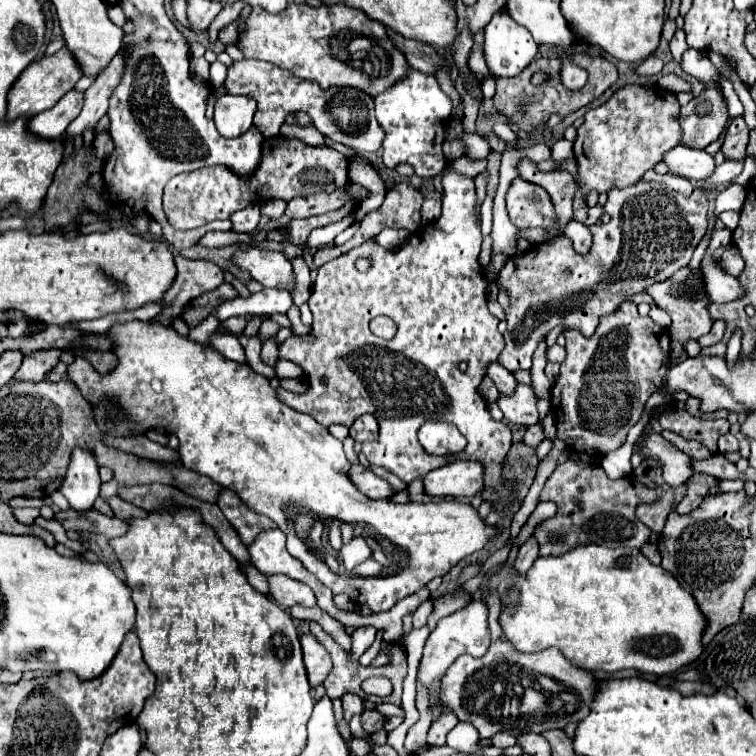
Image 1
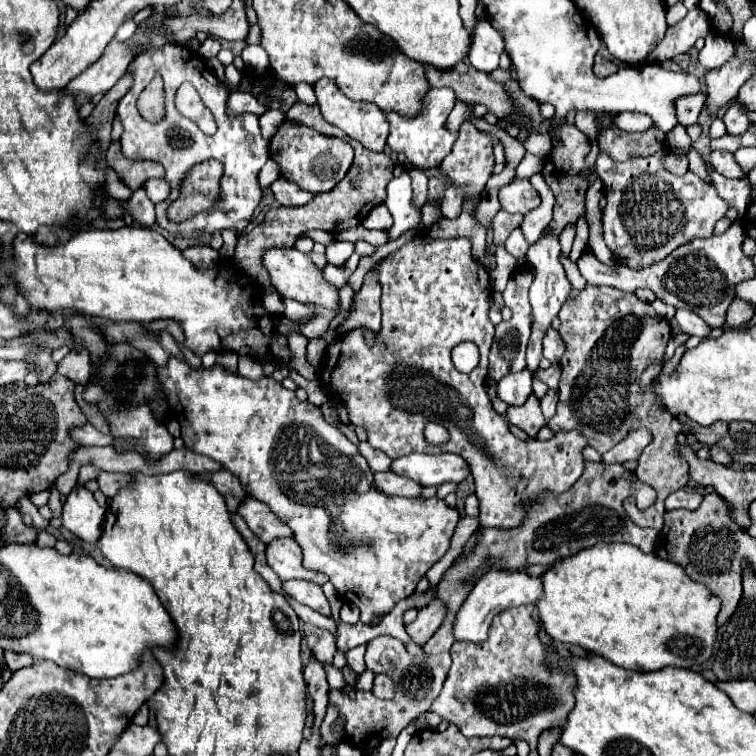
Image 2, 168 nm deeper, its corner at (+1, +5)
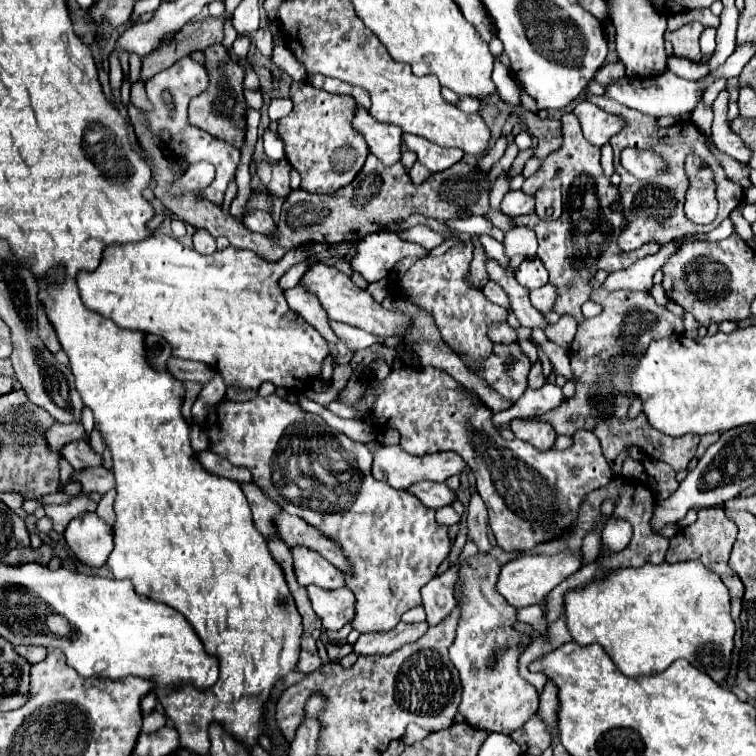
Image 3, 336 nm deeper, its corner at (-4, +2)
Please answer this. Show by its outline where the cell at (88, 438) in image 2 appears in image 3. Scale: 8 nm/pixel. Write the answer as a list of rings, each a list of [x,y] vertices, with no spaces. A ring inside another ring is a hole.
[[[56,424],[46,432],[46,440],[52,450],[60,450],[64,444],[74,440],[86,440],[88,434],[82,424]]]

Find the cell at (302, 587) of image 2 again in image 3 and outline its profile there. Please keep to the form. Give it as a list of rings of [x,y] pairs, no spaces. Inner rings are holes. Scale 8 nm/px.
[[[306,586],[314,612],[322,618],[326,630],[338,632],[346,622],[354,618],[354,594],[348,588],[324,590],[318,586]]]

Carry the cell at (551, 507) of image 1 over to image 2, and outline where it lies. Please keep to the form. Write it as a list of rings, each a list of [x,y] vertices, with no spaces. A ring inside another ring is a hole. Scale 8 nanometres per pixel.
[[[435,599],[429,607],[421,609],[419,615],[417,615],[417,619],[413,623],[405,625],[405,629],[407,629],[409,637],[413,639],[413,643],[423,645],[441,627],[445,611],[447,609],[445,609],[445,605],[439,599]]]

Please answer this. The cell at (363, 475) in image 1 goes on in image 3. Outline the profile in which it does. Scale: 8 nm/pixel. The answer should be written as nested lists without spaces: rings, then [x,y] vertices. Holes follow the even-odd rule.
[[[416,482],[416,486],[410,486],[408,492],[414,494],[418,500],[422,500],[424,506],[434,510],[452,504],[452,500],[456,498],[456,494],[446,484],[438,482]]]

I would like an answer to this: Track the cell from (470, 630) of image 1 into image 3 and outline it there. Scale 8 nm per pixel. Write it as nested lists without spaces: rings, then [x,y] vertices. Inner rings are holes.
[[[556,554],[556,556],[524,556],[508,562],[496,582],[496,590],[506,598],[506,602],[514,608],[524,608],[532,604],[540,604],[546,594],[556,588],[564,578],[574,574],[582,566],[582,554]]]

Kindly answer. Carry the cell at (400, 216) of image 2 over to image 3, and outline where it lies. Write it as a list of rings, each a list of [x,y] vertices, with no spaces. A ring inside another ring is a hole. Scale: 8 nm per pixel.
[[[402,134],[402,142],[408,150],[416,152],[418,162],[424,164],[430,172],[442,172],[454,166],[456,162],[462,160],[464,152],[460,148],[446,148],[446,146],[436,146],[430,140],[424,140],[414,134]]]

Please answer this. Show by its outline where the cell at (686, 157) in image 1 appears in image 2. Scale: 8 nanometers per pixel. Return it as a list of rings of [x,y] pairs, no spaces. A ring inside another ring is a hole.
[[[713,150],[711,151],[711,157],[707,159],[715,171],[719,171],[721,175],[725,177],[731,177],[731,179],[747,179],[749,175],[743,171],[736,162],[734,155],[727,151]]]

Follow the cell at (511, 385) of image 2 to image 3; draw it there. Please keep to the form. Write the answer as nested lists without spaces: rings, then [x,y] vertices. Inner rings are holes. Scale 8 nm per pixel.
[[[546,382],[542,388],[526,388],[526,392],[508,408],[506,412],[496,412],[494,422],[496,426],[508,424],[514,418],[530,418],[530,416],[542,416],[544,412],[560,406],[564,400],[562,390],[556,384]]]

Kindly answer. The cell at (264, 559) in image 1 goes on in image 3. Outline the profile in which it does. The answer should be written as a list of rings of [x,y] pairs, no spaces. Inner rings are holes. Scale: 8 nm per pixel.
[[[294,546],[292,558],[294,558],[294,574],[300,586],[316,584],[328,590],[344,586],[340,570],[332,566],[328,560],[320,558],[320,554],[316,554],[314,550],[308,550],[306,546]]]

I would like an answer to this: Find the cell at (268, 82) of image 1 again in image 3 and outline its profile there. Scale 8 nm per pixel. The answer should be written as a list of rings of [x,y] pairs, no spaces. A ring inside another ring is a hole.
[[[360,104],[356,106],[354,118],[352,118],[352,128],[356,132],[360,132],[370,148],[370,152],[384,164],[396,164],[400,160],[400,126],[394,124],[384,124],[378,122],[376,118],[372,118],[368,114],[368,110],[364,110]]]

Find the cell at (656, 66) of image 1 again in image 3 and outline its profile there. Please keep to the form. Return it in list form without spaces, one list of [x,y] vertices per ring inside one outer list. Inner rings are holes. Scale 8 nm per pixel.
[[[690,22],[676,32],[666,32],[666,40],[672,42],[674,56],[682,56],[692,62],[700,62],[702,52],[698,46],[698,38],[702,32],[704,32],[704,26],[700,22]]]

